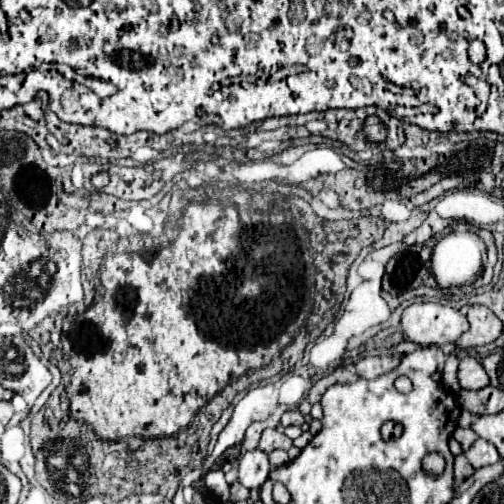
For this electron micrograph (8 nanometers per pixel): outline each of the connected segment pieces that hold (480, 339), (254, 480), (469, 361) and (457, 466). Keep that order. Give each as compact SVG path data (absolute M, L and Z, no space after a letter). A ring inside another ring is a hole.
M472 304L468 308L468 322L470 322L470 330L466 334L462 334L460 340L456 342L462 350L490 344L496 338L500 338L500 334L502 334L500 318L482 304Z
M258 448L252 452L246 452L240 458L238 470L240 470L240 482L248 490L260 490L260 486L268 480L268 472L270 472L268 454Z
M466 356L466 358L460 360L460 364L458 364L458 382L466 390L480 390L480 388L490 384L488 374L482 370L482 364L472 356Z
M464 454L456 456L456 462L454 462L454 478L456 478L456 482L462 482L462 480L466 480L472 474L474 474L474 468L466 460L466 456Z

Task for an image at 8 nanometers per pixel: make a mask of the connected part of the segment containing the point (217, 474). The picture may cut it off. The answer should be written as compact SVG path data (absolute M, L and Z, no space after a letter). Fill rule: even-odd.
M212 470L204 476L204 482L206 486L222 500L226 502L228 500L228 482L224 480L224 472L222 470Z

